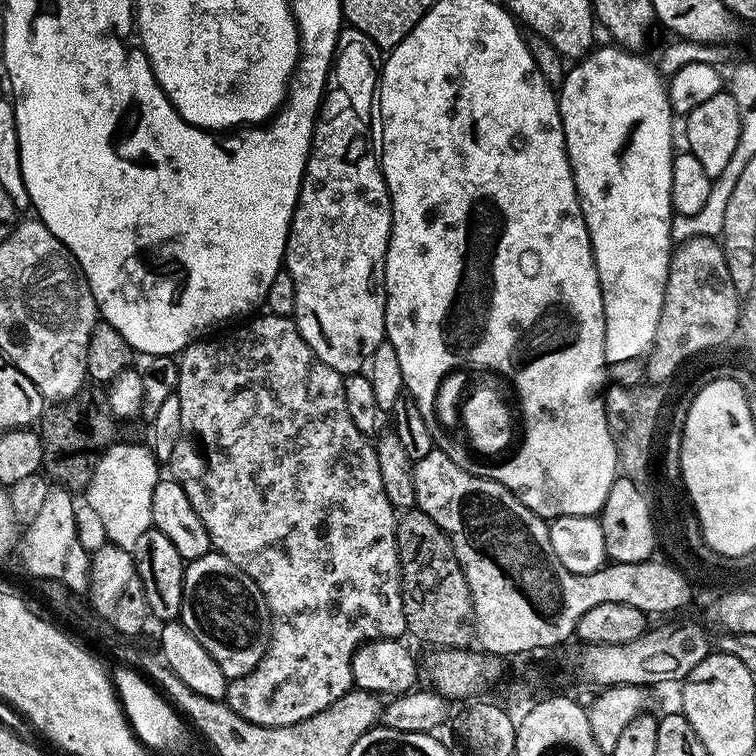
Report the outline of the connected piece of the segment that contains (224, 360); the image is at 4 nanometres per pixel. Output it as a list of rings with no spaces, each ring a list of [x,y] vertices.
[[[253,315],[241,328],[216,336],[213,340],[200,338],[188,345],[178,356],[178,382],[176,397],[182,406],[182,434],[178,434],[178,446],[170,461],[171,479],[186,490],[190,506],[202,518],[206,534],[212,548],[221,552],[242,574],[249,576],[262,590],[268,607],[270,631],[268,648],[262,654],[258,666],[250,674],[229,679],[223,701],[246,720],[258,726],[290,726],[302,722],[326,706],[334,706],[338,698],[353,691],[352,656],[369,640],[398,640],[407,633],[406,619],[402,610],[402,590],[400,589],[398,546],[395,542],[397,509],[393,508],[386,490],[382,490],[382,473],[378,471],[378,458],[373,441],[359,432],[346,410],[346,397],[343,394],[344,376],[335,372],[302,338],[295,319],[287,316]]]

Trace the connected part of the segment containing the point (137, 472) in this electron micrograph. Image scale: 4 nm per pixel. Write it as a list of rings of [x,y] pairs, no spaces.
[[[114,442],[99,453],[96,469],[90,478],[86,495],[94,515],[104,527],[107,543],[135,549],[138,538],[152,527],[154,486],[162,479],[161,465],[152,455],[151,447]]]

